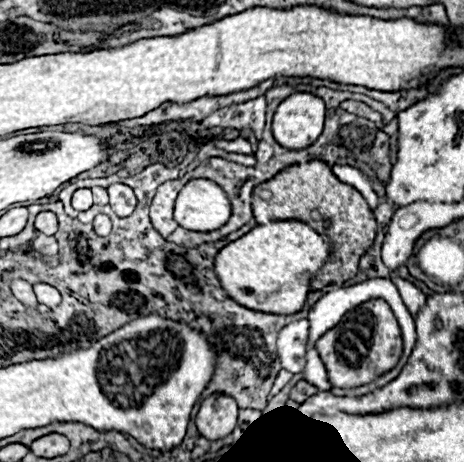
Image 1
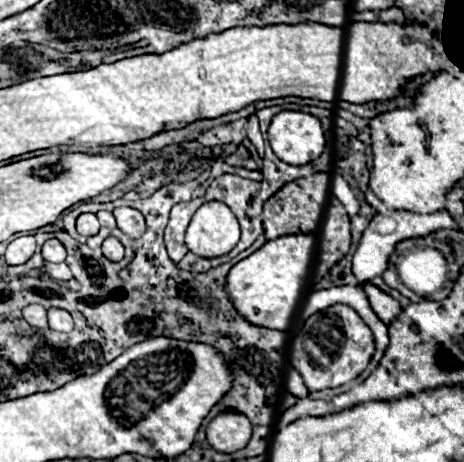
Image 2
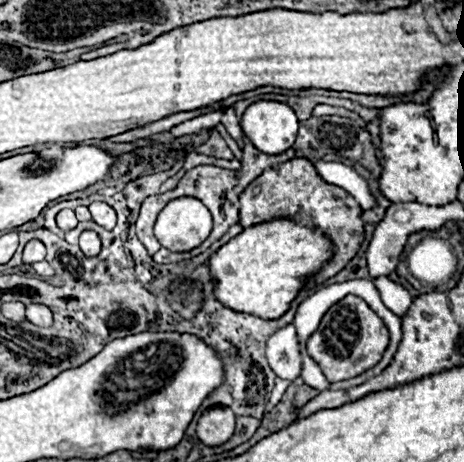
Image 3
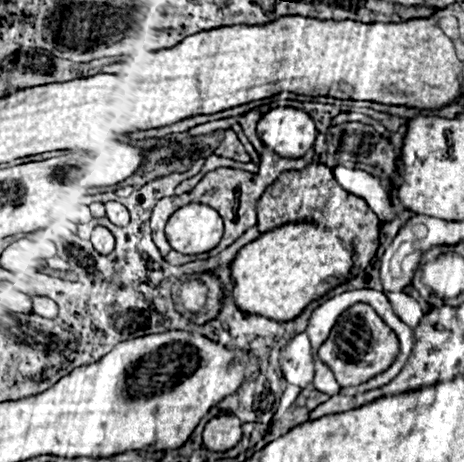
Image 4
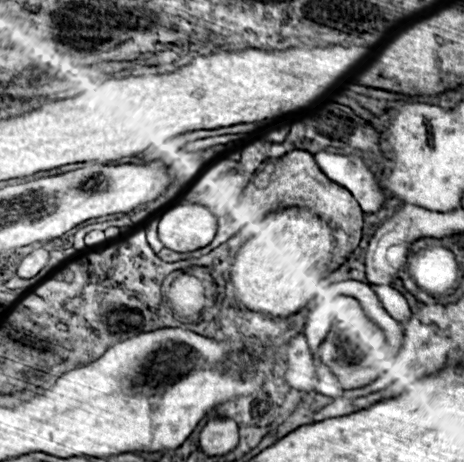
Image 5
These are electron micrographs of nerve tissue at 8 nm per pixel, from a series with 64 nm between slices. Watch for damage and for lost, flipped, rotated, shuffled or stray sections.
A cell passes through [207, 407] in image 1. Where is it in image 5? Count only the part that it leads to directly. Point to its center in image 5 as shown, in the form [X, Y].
[220, 439]

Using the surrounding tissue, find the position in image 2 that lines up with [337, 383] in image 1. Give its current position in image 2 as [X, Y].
[308, 387]

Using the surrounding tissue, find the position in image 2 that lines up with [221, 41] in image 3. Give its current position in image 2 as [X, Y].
[246, 50]

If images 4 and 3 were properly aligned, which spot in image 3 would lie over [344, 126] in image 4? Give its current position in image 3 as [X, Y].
[326, 120]

